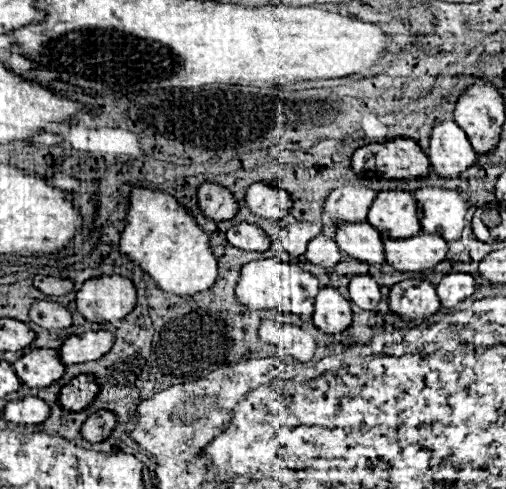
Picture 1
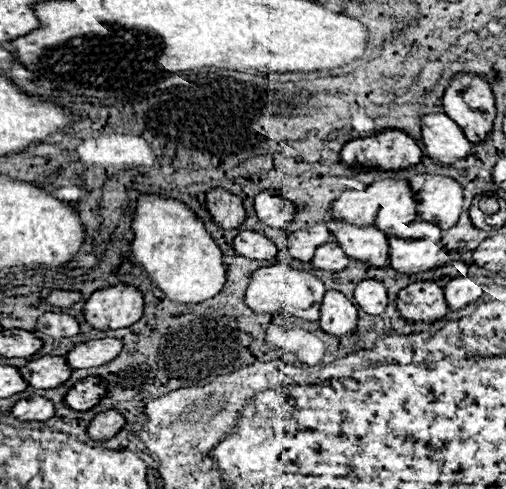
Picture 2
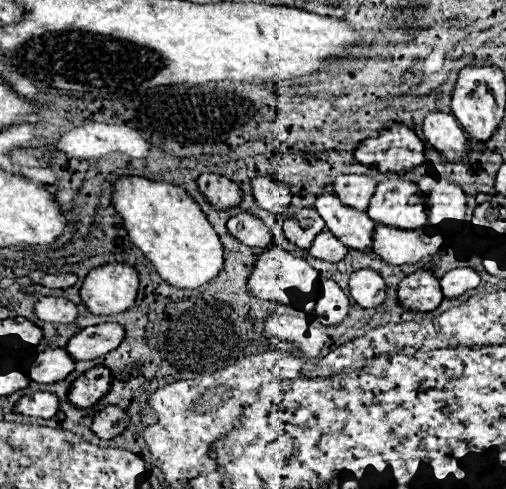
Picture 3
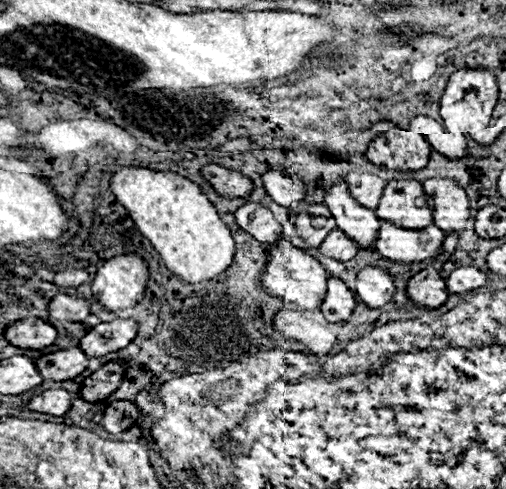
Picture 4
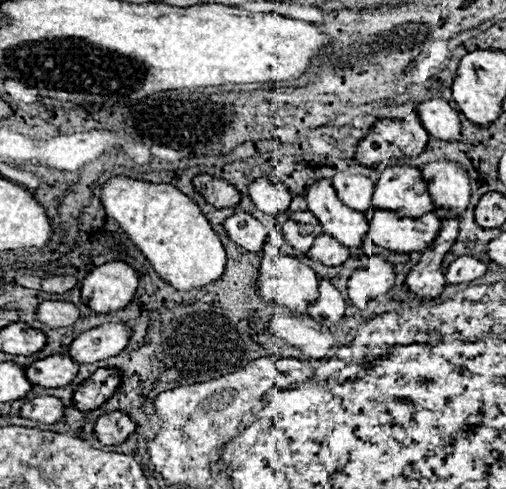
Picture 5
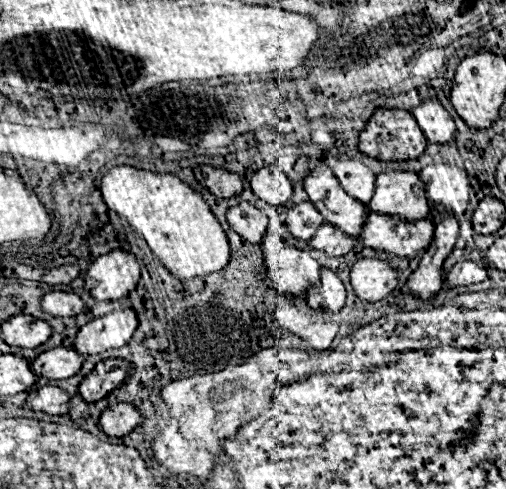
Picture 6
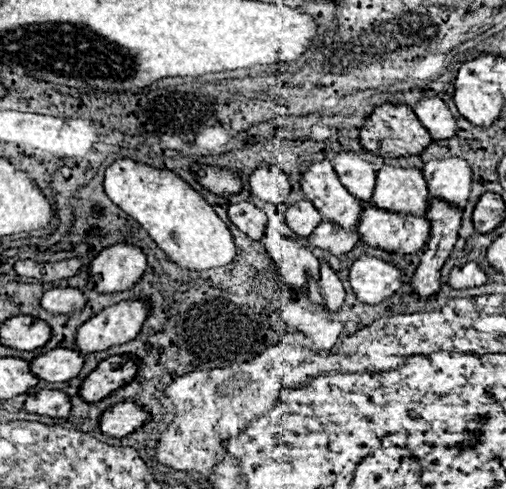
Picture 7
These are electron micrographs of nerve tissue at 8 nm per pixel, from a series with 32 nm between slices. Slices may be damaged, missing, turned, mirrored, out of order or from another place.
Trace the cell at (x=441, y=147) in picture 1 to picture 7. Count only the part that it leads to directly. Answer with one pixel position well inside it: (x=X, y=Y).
(x=431, y=111)

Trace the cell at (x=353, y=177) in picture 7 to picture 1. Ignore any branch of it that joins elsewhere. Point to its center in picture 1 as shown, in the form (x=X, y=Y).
(x=348, y=201)

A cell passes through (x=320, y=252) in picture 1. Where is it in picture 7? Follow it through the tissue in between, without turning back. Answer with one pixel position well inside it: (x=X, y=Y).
(x=332, y=237)

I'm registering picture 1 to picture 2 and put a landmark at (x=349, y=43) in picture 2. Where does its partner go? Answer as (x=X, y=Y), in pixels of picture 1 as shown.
(x=360, y=48)

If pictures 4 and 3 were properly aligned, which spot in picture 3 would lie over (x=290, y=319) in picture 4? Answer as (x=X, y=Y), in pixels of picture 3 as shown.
(x=284, y=319)

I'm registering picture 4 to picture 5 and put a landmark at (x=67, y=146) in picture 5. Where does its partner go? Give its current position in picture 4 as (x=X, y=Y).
(x=55, y=134)

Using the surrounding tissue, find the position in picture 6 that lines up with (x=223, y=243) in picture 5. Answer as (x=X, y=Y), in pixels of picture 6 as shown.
(x=225, y=236)

